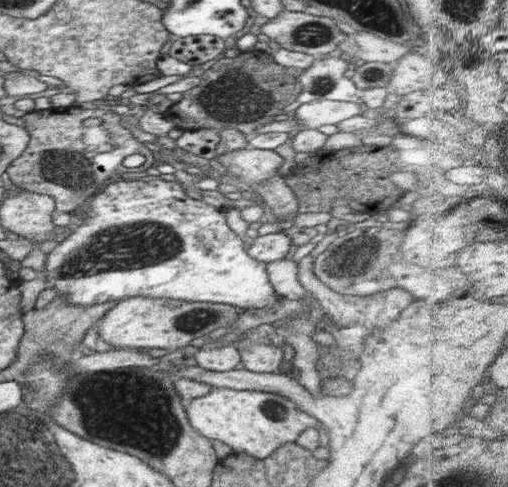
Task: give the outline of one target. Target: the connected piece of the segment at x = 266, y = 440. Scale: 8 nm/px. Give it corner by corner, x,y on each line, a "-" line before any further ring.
213,388
209,395
193,399
185,408
190,424
202,436
223,441
234,453
246,453
257,459
269,457
285,443
295,442
305,429
320,424
315,416
299,409
292,399
264,391

